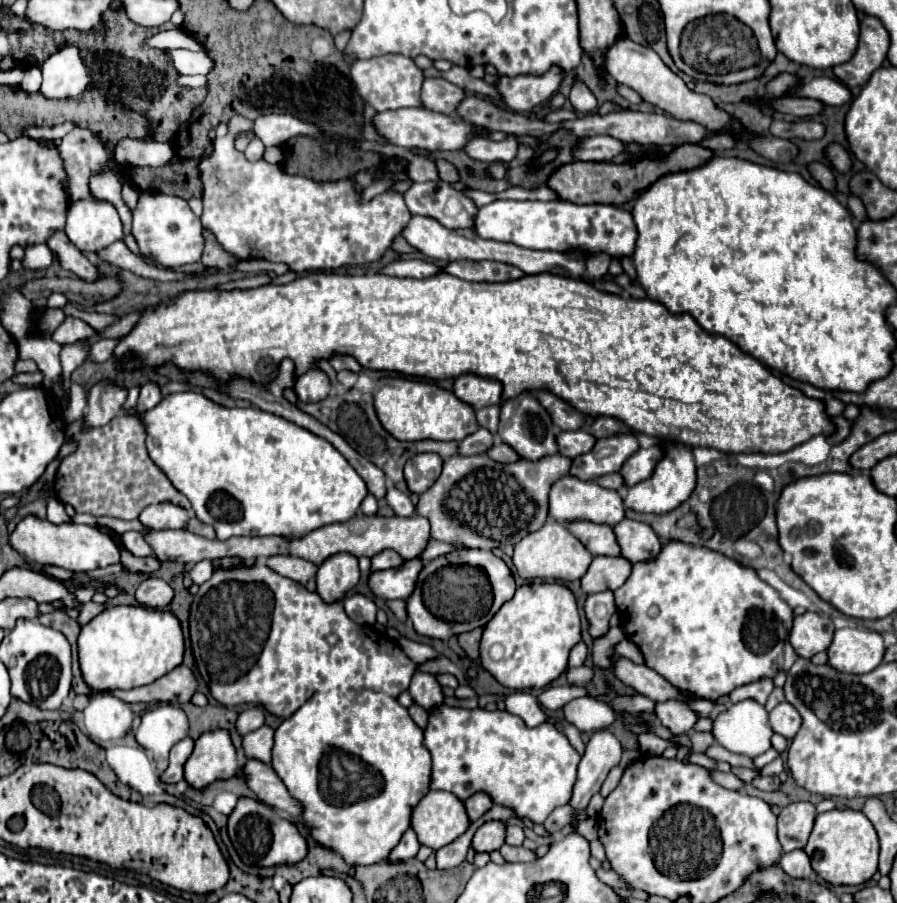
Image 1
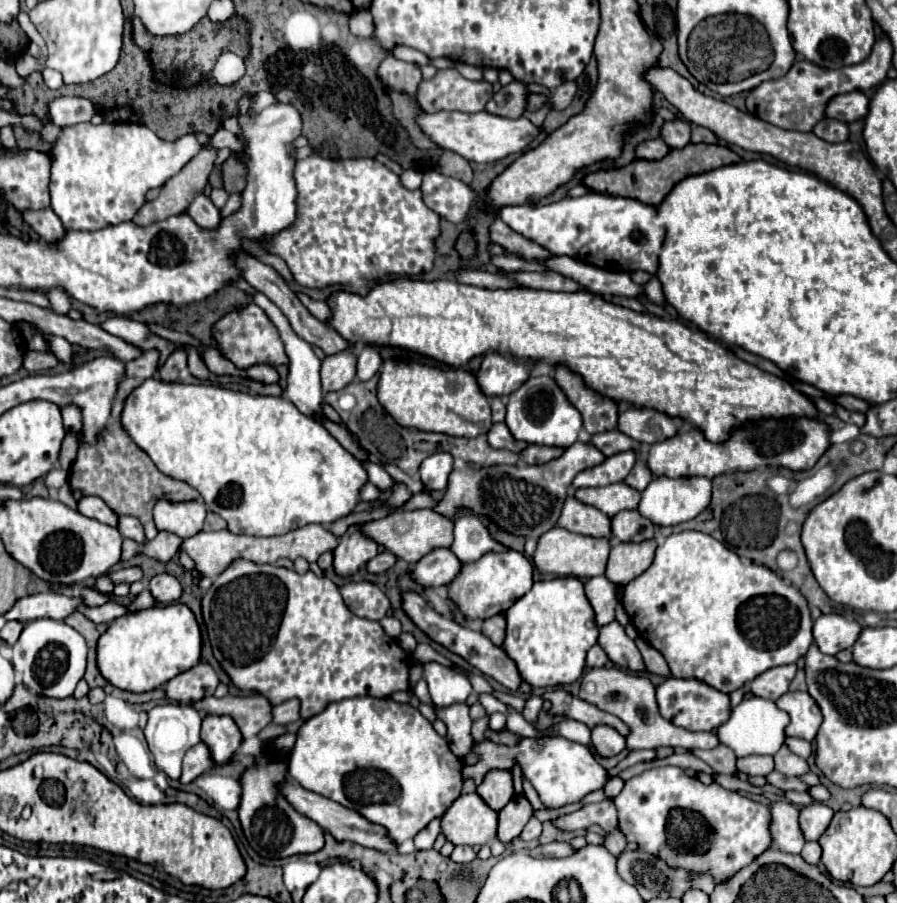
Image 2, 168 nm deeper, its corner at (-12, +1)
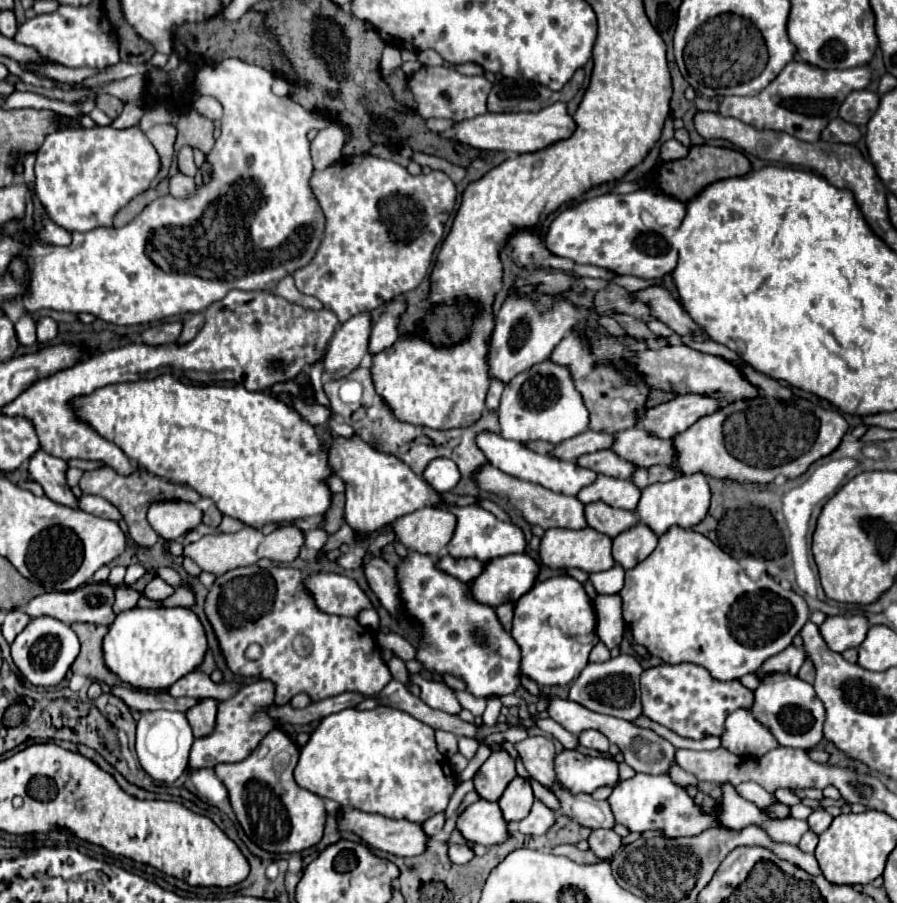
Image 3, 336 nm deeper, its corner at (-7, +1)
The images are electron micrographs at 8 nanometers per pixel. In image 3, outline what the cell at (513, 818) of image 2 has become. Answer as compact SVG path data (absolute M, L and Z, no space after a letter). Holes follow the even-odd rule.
M517 776L509 782L509 786L505 788L505 792L503 792L503 796L499 798L497 804L503 812L505 822L515 824L515 822L521 822L529 814L529 810L533 806L533 800L535 798L533 798L529 782Z

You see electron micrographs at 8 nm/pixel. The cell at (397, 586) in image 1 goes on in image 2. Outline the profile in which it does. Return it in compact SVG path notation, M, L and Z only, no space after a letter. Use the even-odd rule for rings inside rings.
M438 548L430 554L426 554L416 568L412 570L412 578L420 586L442 586L452 582L456 574L460 574L462 562L452 554L450 548Z

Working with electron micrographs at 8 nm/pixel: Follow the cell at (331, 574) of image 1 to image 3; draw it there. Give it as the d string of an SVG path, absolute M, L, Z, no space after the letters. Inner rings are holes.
M331 434L329 440L325 440L325 446L329 448L331 468L347 484L345 522L353 528L357 538L371 538L397 518L439 502L439 494L431 490L431 486L427 486L421 476L411 472L407 464L399 462L399 458L391 458L389 454L373 450L359 436L347 440Z

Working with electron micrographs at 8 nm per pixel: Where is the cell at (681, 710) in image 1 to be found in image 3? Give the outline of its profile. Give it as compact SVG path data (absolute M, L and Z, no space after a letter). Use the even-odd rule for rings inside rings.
M661 664L643 672L641 678L641 694L643 694L643 714L653 722L667 726L679 736L701 740L705 736L721 736L725 718L743 706L751 706L753 692L747 690L737 680L719 682L713 680L711 674L697 664Z

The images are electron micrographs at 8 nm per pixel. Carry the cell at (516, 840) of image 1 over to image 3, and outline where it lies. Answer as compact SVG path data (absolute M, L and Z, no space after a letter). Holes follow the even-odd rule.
M535 800L529 816L523 818L517 824L517 830L521 834L527 834L527 836L541 836L541 834L545 834L553 826L555 816L557 814L553 810L549 810L545 804L541 804L539 800Z

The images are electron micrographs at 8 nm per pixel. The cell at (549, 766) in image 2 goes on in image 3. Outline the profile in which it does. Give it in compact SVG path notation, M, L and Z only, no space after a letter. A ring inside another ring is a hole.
M563 750L555 756L555 782L569 794L593 794L601 786L619 782L617 762L585 756L577 750Z

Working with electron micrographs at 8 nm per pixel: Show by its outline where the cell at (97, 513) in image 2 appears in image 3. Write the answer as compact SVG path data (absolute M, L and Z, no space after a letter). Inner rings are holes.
M39 450L39 454L35 454L35 458L31 458L31 462L29 462L29 474L33 476L35 482L39 482L43 486L45 494L51 500L55 500L57 504L77 510L79 498L73 496L71 488L67 486L65 470L67 470L65 460L55 458L43 450Z

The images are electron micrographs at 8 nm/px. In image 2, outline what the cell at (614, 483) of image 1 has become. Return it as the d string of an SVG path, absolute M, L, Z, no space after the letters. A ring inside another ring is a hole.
M636 460L636 466L630 470L630 474L626 476L626 484L628 486L632 486L632 488L636 488L636 490L644 490L650 482L652 482L652 472L648 470L648 464L646 464L646 460Z

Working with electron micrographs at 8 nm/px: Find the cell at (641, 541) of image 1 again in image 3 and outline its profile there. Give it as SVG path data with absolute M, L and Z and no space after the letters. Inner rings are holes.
M603 502L587 504L585 506L585 518L593 530L607 534L609 538L617 538L621 532L625 532L637 524L637 518L633 512L607 506Z

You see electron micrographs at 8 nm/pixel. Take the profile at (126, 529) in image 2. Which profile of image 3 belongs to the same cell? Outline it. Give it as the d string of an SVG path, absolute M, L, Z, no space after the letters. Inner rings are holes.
M81 496L79 498L79 508L93 514L93 516L105 518L105 520L113 520L113 522L123 520L121 512L111 502L107 502L105 498L99 498L99 496Z

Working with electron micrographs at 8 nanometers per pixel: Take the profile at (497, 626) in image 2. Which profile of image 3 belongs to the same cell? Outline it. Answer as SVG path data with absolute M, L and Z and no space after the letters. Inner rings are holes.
M513 604L497 606L497 608L495 608L495 612L497 612L497 618L499 618L501 626L509 632L509 630L511 630L511 618L513 618Z

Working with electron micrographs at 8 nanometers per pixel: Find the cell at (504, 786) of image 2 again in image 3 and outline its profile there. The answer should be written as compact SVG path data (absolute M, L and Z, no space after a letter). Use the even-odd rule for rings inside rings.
M505 750L493 752L473 778L475 792L489 802L497 802L501 794L505 792L507 784L515 776L517 772L515 772L515 762L511 760L511 756Z

